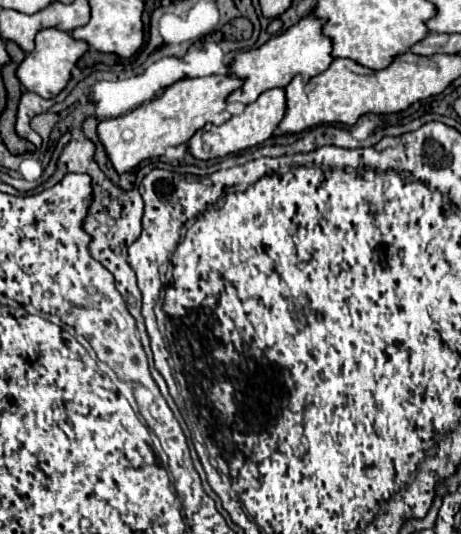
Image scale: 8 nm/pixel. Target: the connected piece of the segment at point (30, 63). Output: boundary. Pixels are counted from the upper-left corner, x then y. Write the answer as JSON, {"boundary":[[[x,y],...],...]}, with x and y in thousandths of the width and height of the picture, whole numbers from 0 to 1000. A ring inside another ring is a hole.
{"boundary":[[[126,52],[87,56],[78,64],[78,90],[65,101],[56,101],[56,109],[35,131],[35,142],[56,169],[78,172],[91,184],[117,184],[139,169],[139,161],[152,150],[152,131],[187,94],[191,82],[178,75],[161,75],[148,60],[134,60]]]}

